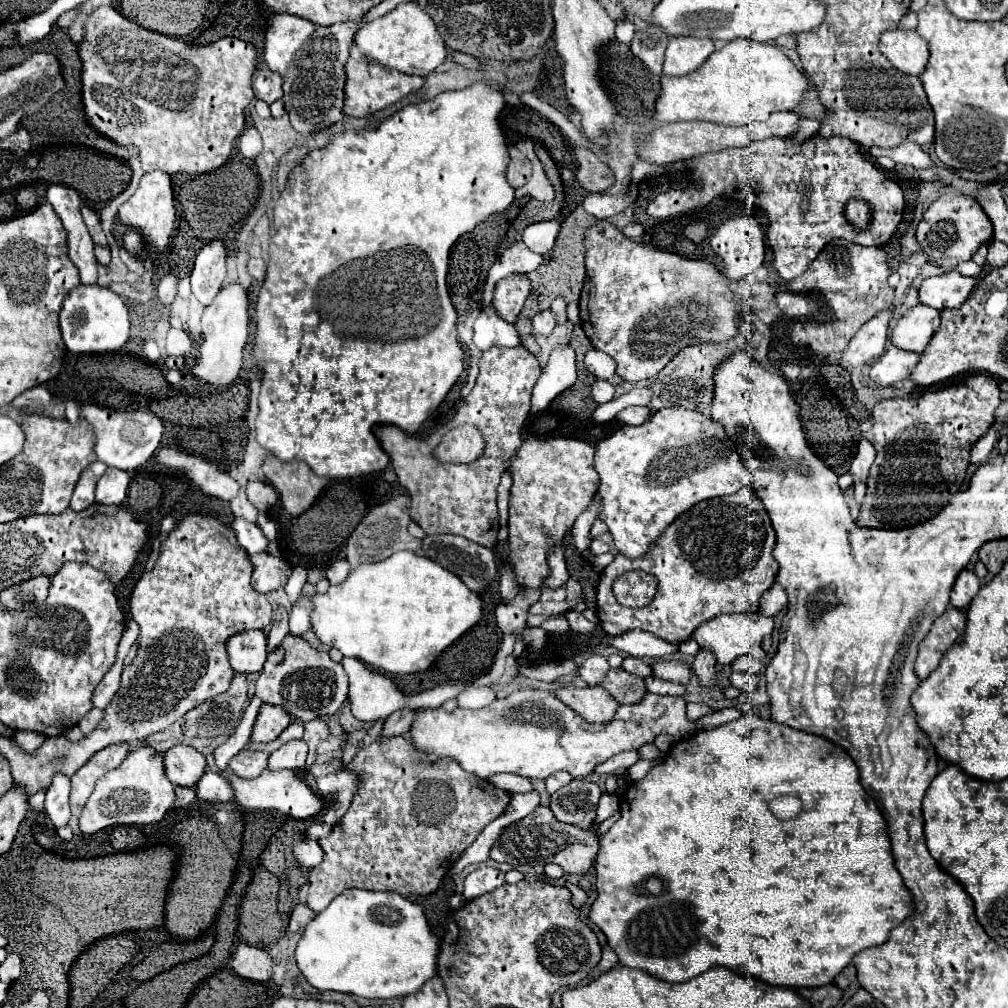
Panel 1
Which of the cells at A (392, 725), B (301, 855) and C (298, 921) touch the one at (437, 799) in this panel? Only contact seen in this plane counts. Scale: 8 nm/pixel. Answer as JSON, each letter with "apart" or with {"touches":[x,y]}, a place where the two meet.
{"A":{"touches":[393,737]},"B":{"touches":[322,856]},"C":{"touches":[310,908]}}

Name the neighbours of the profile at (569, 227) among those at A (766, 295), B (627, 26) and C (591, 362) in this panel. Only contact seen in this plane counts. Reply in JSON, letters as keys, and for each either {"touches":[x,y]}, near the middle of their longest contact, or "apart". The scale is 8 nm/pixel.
{"A":{"touches":[584,259]},"B":"apart","C":"apart"}

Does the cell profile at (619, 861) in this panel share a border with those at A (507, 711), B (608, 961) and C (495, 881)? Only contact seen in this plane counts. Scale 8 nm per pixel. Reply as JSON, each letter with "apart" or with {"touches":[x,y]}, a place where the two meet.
{"A":{"touches":[685,738]},"B":{"touches":[613,952]},"C":"apart"}

